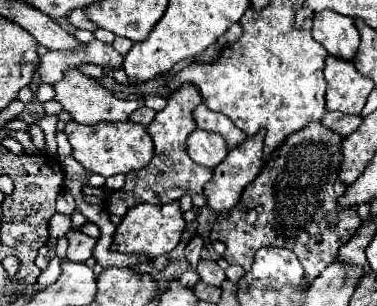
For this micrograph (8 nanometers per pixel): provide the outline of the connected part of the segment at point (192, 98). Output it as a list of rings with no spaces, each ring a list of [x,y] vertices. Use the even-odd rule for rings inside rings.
[[[184,83],[180,89],[176,89],[168,97],[168,105],[156,113],[154,121],[148,125],[148,133],[154,141],[154,157],[148,163],[146,169],[132,171],[126,175],[126,185],[120,191],[114,191],[108,201],[106,209],[112,215],[124,217],[128,207],[134,207],[138,203],[152,203],[152,205],[166,205],[172,201],[178,201],[184,195],[190,195],[194,199],[196,207],[206,205],[204,197],[204,185],[212,177],[212,169],[202,167],[194,163],[186,153],[186,139],[196,129],[196,123],[192,119],[192,111],[202,103],[200,91],[192,83]]]

